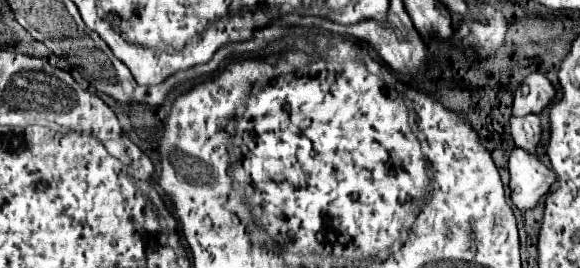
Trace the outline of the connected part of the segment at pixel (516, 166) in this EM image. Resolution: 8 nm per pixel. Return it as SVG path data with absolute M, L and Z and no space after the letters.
M512 150L508 170L512 202L522 212L532 210L556 182L556 174L526 150Z

